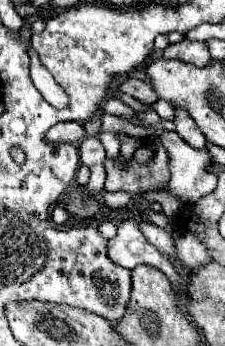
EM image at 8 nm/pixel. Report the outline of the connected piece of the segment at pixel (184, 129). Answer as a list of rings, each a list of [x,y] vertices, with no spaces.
[[[176,110],[174,124],[176,124],[178,136],[180,136],[188,146],[192,146],[192,148],[196,148],[196,150],[206,148],[206,138],[204,138],[204,134],[198,130],[196,122],[194,122],[184,110]]]

